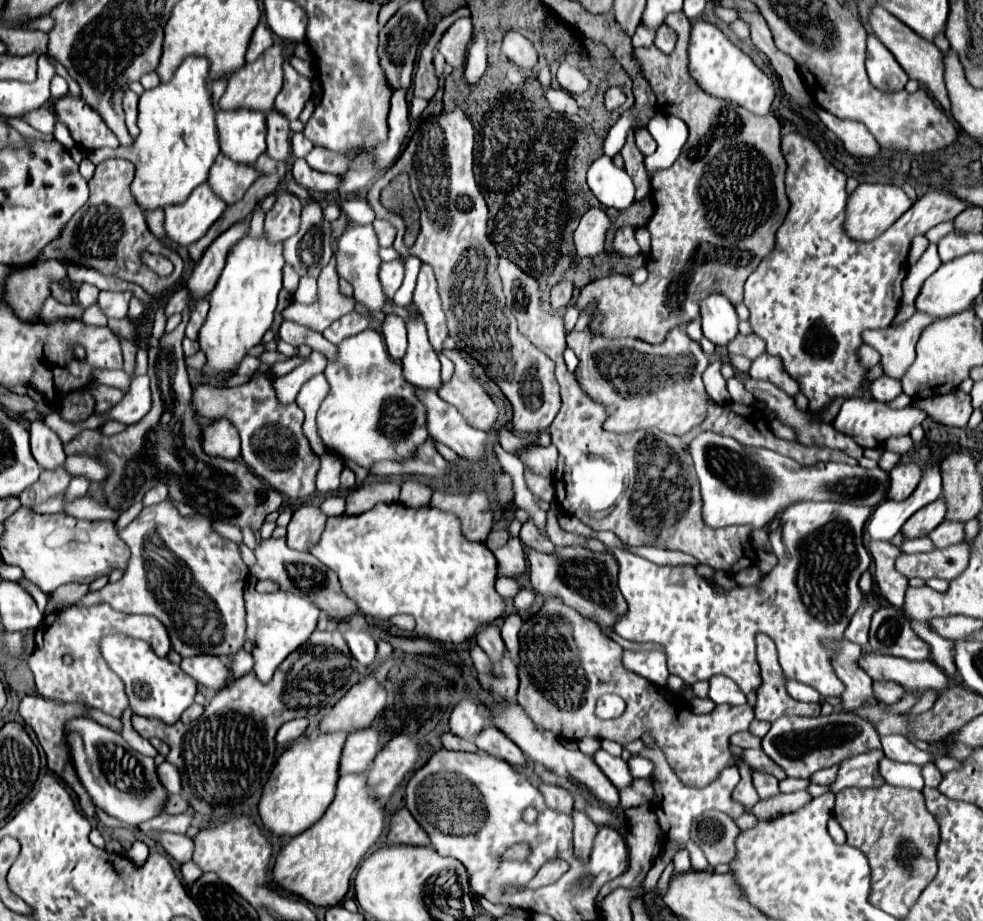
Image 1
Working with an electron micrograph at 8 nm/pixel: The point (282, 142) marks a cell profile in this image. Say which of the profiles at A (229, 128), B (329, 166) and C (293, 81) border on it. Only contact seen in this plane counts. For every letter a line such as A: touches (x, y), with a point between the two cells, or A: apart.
A: touches (265, 133)
B: apart
C: touches (281, 113)

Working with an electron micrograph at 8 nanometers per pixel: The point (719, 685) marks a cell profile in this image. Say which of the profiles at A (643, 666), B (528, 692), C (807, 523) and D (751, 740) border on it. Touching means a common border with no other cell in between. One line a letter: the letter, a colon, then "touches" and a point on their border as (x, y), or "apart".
A: apart
B: touches (731, 704)
C: touches (732, 679)
D: apart

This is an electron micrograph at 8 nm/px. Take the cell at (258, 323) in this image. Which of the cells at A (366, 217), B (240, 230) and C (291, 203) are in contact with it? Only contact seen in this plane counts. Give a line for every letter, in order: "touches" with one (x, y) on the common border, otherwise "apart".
A: apart
B: touches (224, 263)
C: touches (272, 241)

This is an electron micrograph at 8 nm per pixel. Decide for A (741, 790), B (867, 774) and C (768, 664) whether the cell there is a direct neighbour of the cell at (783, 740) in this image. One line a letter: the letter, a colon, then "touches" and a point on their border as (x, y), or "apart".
A: apart
B: touches (859, 754)
C: touches (795, 715)

